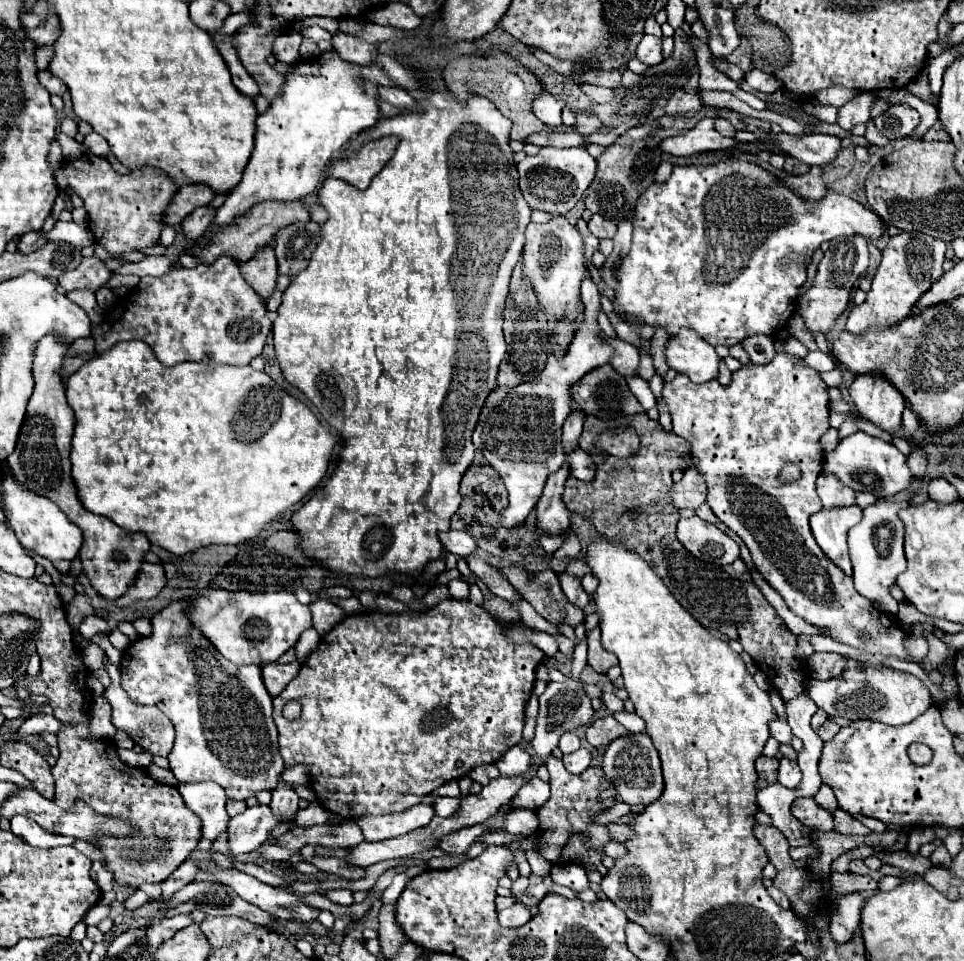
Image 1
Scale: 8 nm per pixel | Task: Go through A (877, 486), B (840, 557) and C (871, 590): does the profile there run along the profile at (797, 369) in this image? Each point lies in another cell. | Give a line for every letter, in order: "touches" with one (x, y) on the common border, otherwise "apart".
A: touches (822, 462)
B: touches (821, 548)
C: touches (869, 600)

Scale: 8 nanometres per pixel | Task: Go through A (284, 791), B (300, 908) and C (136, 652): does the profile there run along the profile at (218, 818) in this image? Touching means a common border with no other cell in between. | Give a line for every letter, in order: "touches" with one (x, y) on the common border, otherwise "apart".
A: apart
B: touches (204, 857)
C: touches (211, 781)

